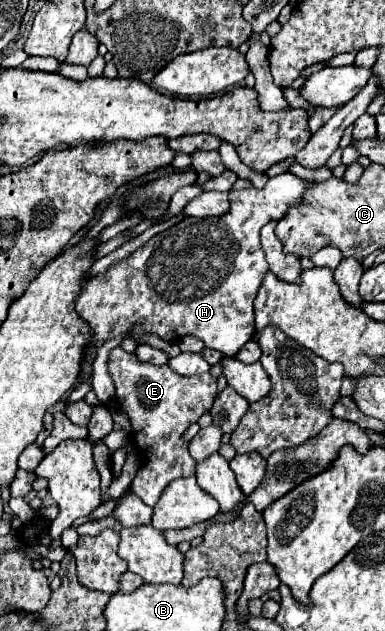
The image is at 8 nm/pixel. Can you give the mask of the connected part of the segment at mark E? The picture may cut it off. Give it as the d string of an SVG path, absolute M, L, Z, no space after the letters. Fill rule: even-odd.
M119 346L113 348L109 356L109 374L117 390L115 398L131 420L131 436L137 444L137 454L142 458L137 476L131 482L131 490L147 506L153 506L169 482L195 474L195 460L189 454L189 442L183 440L183 434L205 412L209 412L217 396L217 378L211 376L211 372L181 376L167 364L155 366L149 362L139 362L135 354L127 354Z

